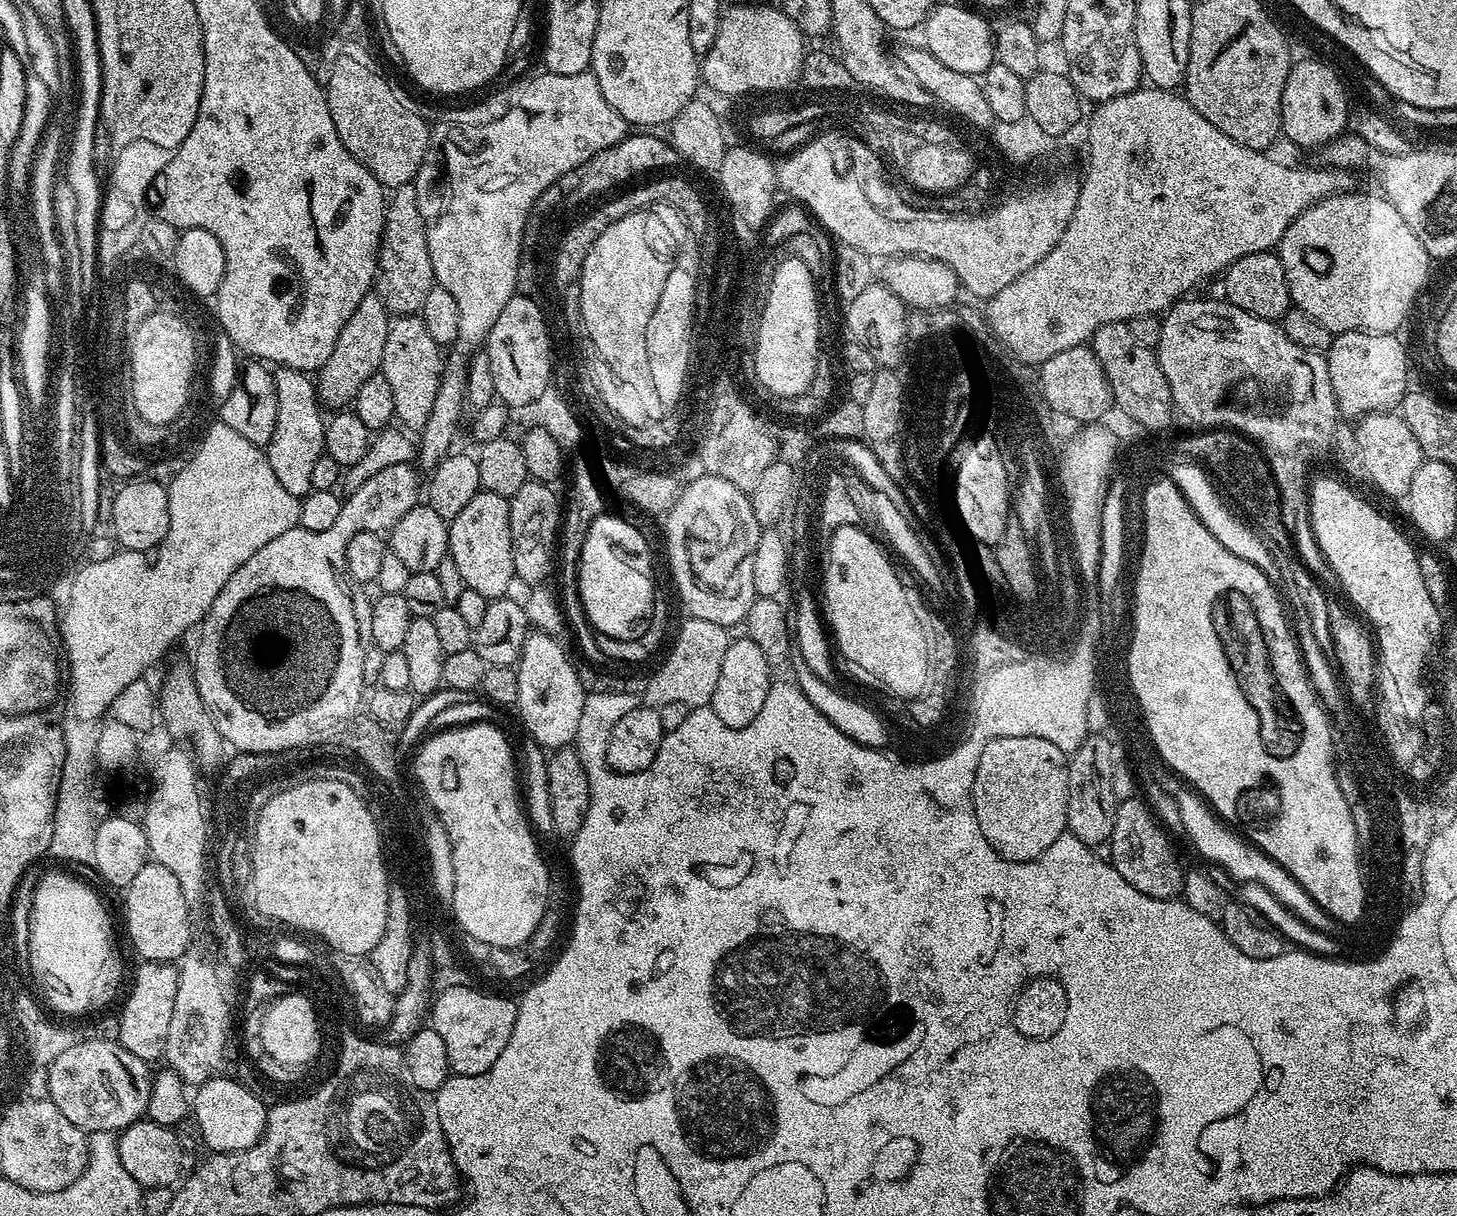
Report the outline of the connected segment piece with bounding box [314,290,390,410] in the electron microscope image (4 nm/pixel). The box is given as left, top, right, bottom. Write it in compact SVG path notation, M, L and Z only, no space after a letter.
M369 290L358 302L358 310L346 318L346 326L342 326L342 334L338 334L338 342L334 342L334 351L321 366L315 377L316 394L321 405L329 404L329 409L340 410L355 401L358 390L362 390L362 382L380 371L382 350L386 350L390 313L384 305L384 299L375 291Z

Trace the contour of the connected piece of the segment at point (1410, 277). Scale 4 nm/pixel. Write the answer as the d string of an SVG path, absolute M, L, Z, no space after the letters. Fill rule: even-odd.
M1356 191L1338 192L1311 204L1302 214L1298 214L1298 218L1294 218L1294 222L1290 222L1278 245L1292 304L1335 335L1396 328L1414 292L1429 283L1429 254L1414 230L1402 222L1402 214L1398 214L1398 210L1394 210L1383 195L1367 196Z

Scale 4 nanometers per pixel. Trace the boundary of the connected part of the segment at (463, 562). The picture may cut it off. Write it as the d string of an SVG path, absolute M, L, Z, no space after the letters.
M483 490L470 498L470 503L462 509L462 514L455 516L448 525L448 550L458 574L462 574L465 588L478 590L478 594L489 598L500 598L511 584L514 584L514 554L510 538L510 500Z

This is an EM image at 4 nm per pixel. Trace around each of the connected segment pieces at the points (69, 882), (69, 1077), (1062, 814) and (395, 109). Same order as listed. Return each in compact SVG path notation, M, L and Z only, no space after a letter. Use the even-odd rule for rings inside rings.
M64 872L39 877L32 896L26 958L33 978L44 987L45 998L68 1016L80 1016L90 1007L107 1009L108 997L121 987L112 920L99 894L78 877Z
M84 1040L59 1051L52 1070L48 1098L64 1117L86 1134L114 1134L139 1121L146 1113L152 1088L147 1061L134 1056L119 1041Z
M984 746L980 749L980 756L976 758L976 773L972 779L972 805L982 834L992 843L992 847L1001 856L1005 856L1007 860L1037 860L1043 852L1050 850L1050 846L1054 846L1054 842L1059 836L1065 835L1068 826L1068 776L1044 774L1044 768L1034 768L1032 762L1030 762L1030 768L1028 768L1026 760L1018 760L1018 768L1016 768L1016 762L1014 762L1014 770L1012 770L1012 756L1008 756L1008 752L992 752L992 746Z
M340 60L332 75L332 94L328 97L330 118L334 118L334 130L342 138L342 146L354 154L354 158L385 189L395 190L403 184L411 184L426 158L425 131L421 122L401 107L383 80L376 80L368 68L360 68L356 60ZM380 96L380 100L376 100Z

